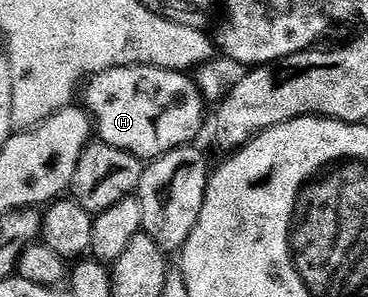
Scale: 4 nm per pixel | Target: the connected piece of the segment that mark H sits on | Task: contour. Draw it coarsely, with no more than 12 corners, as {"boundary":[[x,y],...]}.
{"boundary":[[151,65],[93,77],[98,138],[139,160],[186,148],[207,103]]}

